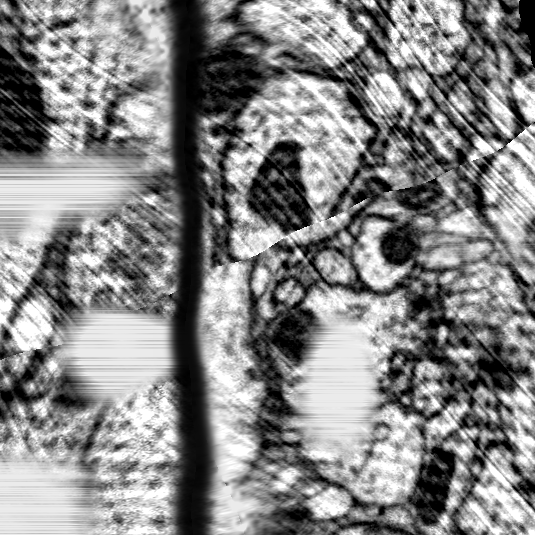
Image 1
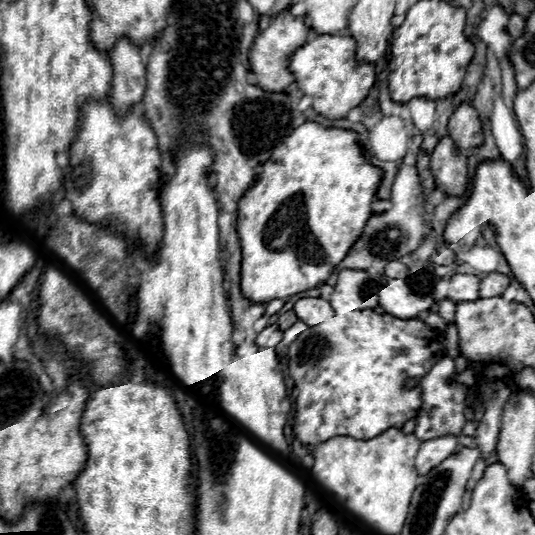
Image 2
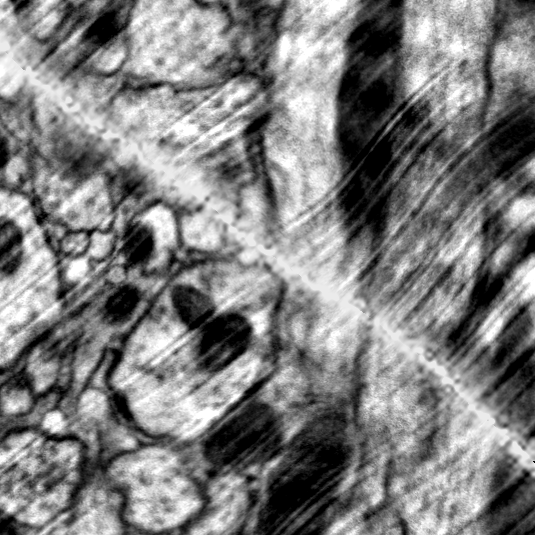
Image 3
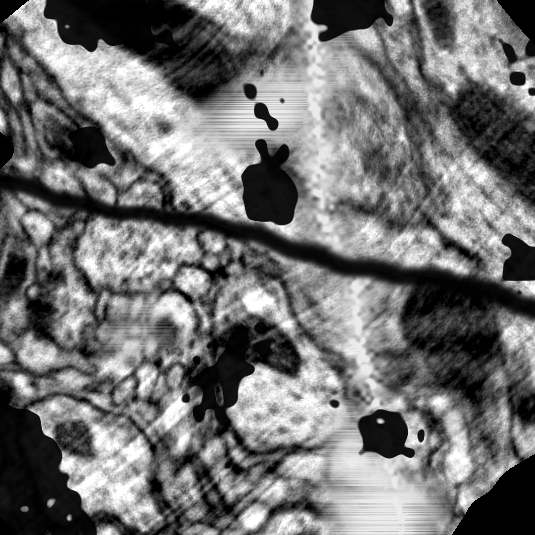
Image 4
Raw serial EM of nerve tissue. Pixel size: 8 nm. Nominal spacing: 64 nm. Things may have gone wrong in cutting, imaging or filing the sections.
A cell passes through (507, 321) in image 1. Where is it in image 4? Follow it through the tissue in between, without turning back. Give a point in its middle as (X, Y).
(126, 356)

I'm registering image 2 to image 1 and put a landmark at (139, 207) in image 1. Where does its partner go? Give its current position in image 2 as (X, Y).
(86, 236)

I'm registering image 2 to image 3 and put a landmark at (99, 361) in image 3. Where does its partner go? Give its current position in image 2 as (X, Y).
(393, 190)

